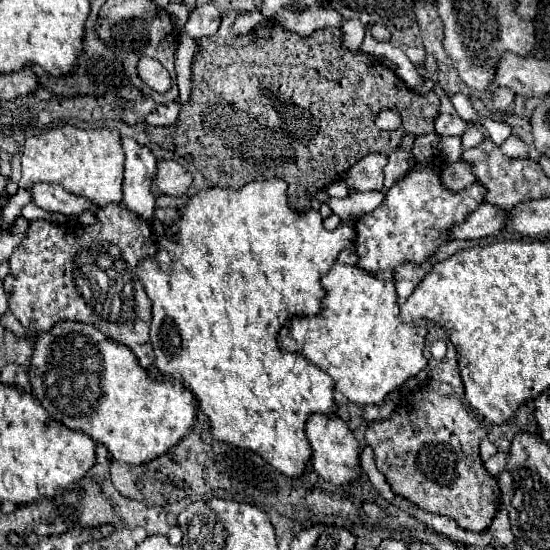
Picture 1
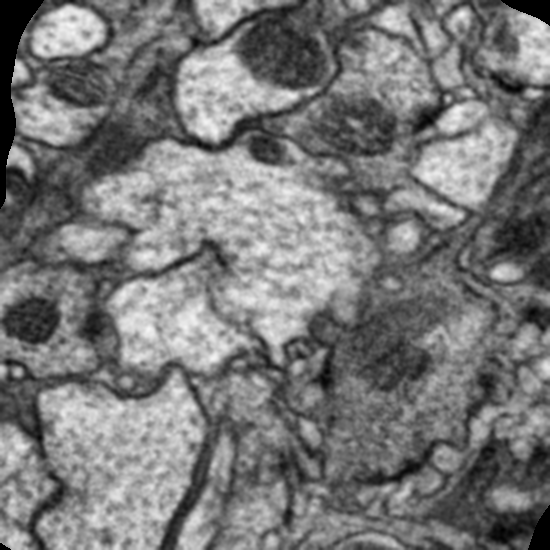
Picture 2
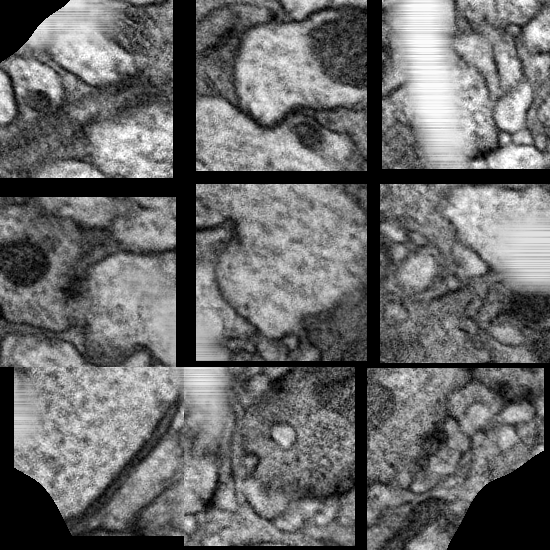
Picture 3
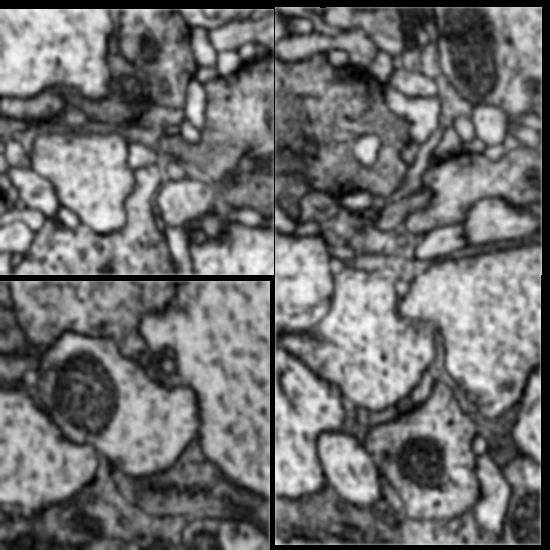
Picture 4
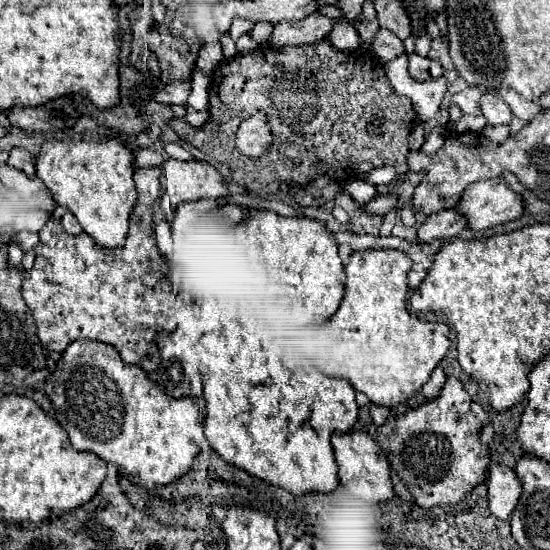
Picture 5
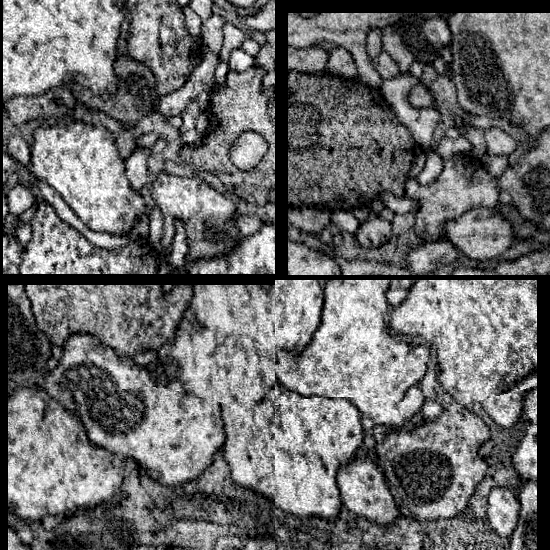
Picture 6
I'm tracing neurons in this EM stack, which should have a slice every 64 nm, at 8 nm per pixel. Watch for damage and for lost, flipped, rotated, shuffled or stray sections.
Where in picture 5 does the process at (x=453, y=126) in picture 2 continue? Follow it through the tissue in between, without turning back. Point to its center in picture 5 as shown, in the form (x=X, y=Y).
(x=33, y=191)

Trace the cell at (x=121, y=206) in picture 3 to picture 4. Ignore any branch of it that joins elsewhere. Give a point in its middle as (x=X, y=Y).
(x=348, y=467)

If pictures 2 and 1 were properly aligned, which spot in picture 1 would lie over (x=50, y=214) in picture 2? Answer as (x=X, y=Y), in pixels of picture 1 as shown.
(x=334, y=500)

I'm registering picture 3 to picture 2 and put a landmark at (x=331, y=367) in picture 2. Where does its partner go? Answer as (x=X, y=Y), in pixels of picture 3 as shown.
(x=291, y=375)

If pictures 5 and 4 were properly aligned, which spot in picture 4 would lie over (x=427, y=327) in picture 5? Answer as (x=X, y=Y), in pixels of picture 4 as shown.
(x=418, y=335)

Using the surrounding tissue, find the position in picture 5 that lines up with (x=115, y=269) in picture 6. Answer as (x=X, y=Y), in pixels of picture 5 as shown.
(x=125, y=284)

